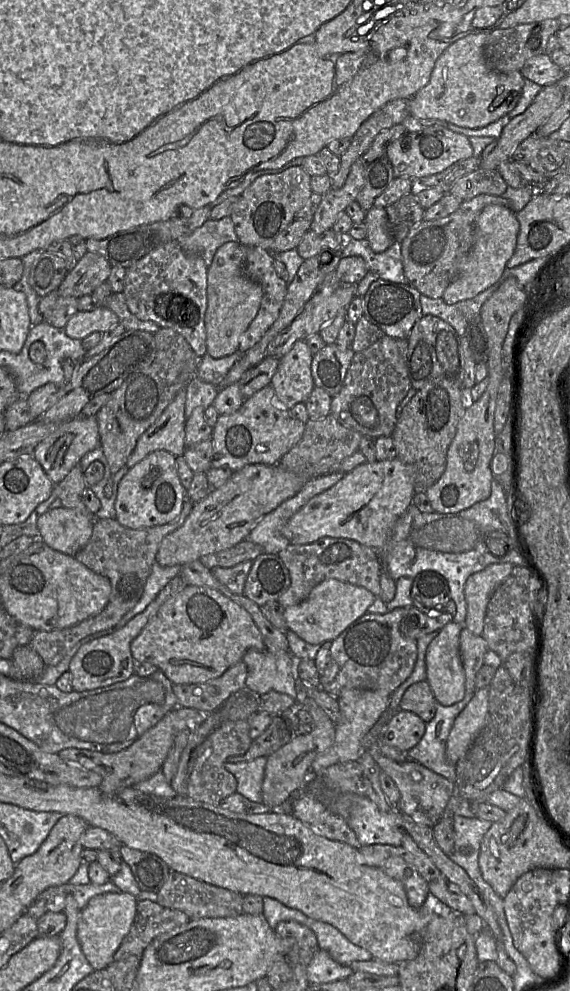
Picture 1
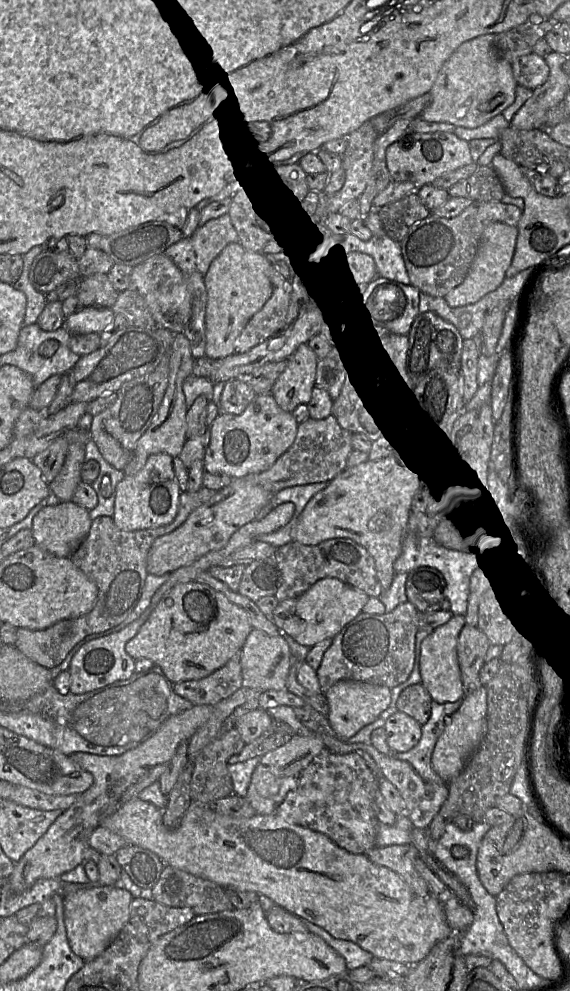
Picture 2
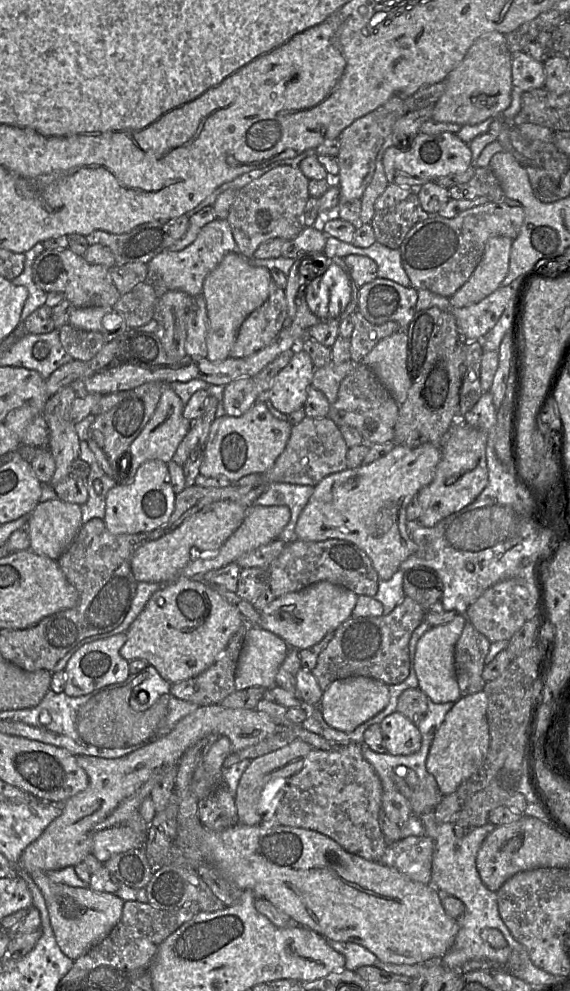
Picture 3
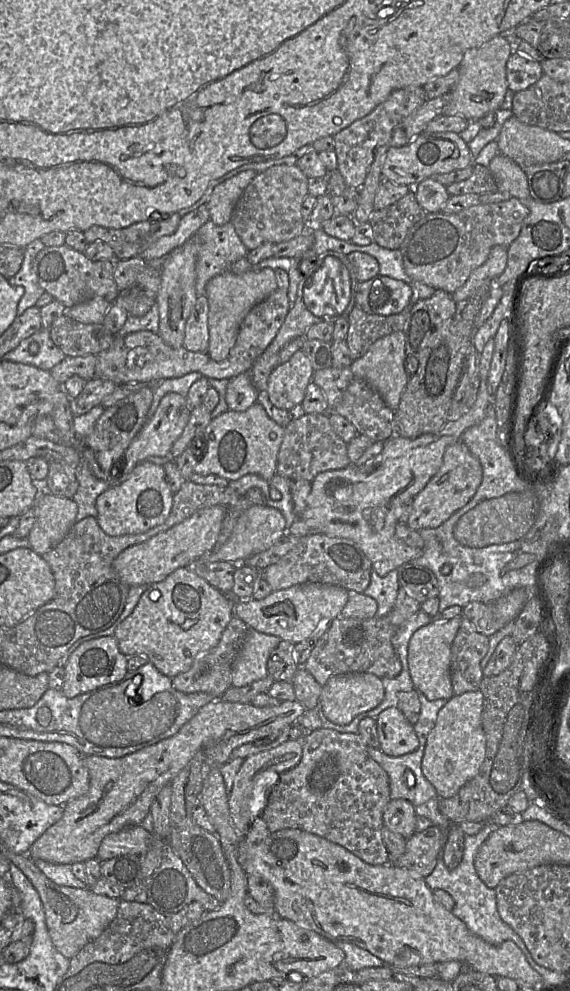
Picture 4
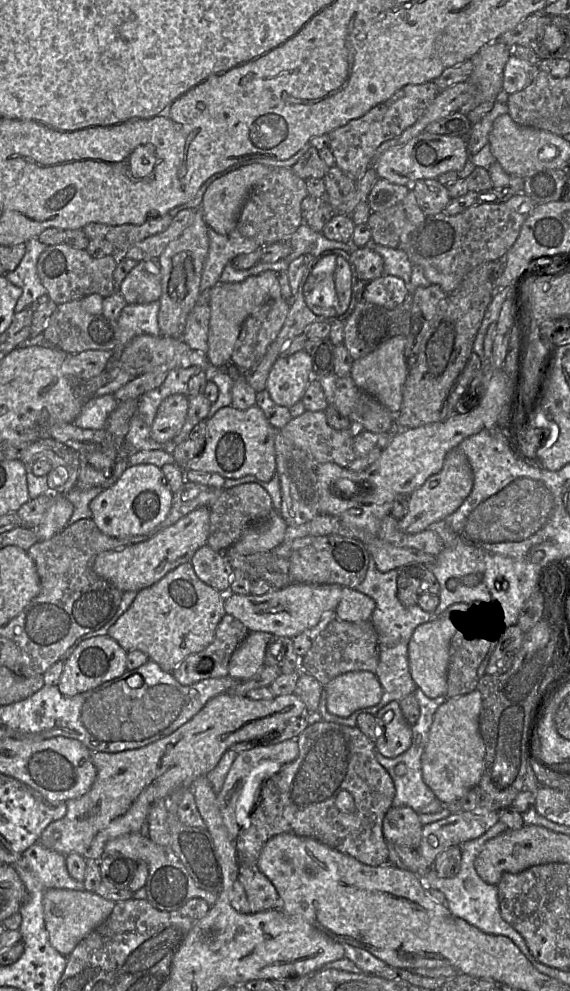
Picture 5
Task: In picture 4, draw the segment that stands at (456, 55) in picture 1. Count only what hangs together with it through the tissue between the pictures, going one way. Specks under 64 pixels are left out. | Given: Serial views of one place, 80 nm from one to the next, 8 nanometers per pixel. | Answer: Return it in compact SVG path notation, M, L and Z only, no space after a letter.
M498 35L482 45L465 52L458 66L459 80L448 93L449 102L444 107L442 115L461 116L468 121L477 121L489 112L500 109L508 90L506 63L514 51L513 43L506 35Z

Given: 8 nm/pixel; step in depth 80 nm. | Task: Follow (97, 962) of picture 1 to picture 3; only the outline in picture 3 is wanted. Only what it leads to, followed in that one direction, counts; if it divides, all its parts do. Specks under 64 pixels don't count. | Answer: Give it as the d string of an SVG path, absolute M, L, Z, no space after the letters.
M42 871L29 875L44 897L57 945L73 961L104 940L121 918L125 901L116 894L54 883Z

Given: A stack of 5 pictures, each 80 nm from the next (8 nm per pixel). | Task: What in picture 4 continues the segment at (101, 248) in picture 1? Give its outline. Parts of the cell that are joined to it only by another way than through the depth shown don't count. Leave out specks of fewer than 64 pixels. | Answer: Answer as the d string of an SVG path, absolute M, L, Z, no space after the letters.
M174 213L161 218L150 218L124 228L91 226L83 231L88 243L102 241L114 251L116 260L140 257L159 238L173 234L181 217Z

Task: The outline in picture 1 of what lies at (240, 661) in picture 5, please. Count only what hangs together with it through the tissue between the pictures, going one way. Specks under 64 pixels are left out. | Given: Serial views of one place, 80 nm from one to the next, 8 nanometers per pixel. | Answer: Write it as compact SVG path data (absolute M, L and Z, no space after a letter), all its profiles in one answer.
M247 650L242 662L247 668L245 689L257 696L274 691L301 701L298 679L295 675L296 660L290 651Z

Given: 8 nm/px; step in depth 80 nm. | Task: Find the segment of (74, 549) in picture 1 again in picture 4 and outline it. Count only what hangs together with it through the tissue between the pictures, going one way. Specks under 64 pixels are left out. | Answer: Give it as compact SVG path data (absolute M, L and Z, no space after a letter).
M51 494L38 498L33 511L36 520L28 540L31 550L42 556L62 541L76 523L78 506L69 498Z

